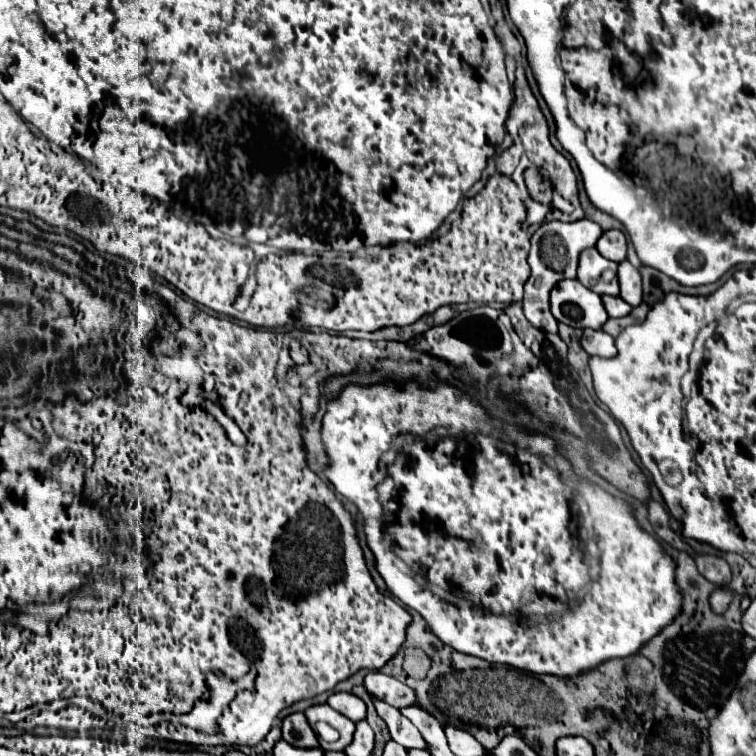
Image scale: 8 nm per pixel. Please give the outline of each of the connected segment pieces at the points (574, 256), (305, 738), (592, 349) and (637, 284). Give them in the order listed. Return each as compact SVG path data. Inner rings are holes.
M579 219L573 223L551 221L551 223L543 223L533 233L531 251L527 257L527 263L531 267L531 277L525 283L525 297L523 297L523 313L533 327L545 333L557 333L557 321L549 311L549 291L555 287L559 279L575 279L579 253L587 247L595 247L601 235L603 235L603 229L595 221L589 221L589 219Z
M293 713L293 715L285 717L283 725L281 725L281 733L283 733L283 739L289 741L293 747L301 747L301 749L319 747L317 735L309 727L303 713Z
M585 329L583 337L581 337L581 345L589 355L597 355L597 357L613 357L617 355L615 351L615 341L611 335L607 335L601 329Z
M621 261L619 263L619 287L621 287L621 299L625 299L629 305L637 307L641 303L641 275L639 271L629 263Z

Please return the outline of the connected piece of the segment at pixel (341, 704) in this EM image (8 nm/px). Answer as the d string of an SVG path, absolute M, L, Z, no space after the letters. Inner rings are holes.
M333 693L327 703L329 703L335 711L339 711L341 715L349 717L353 723L363 721L365 715L367 715L365 703L363 703L357 695L351 695L351 693Z

